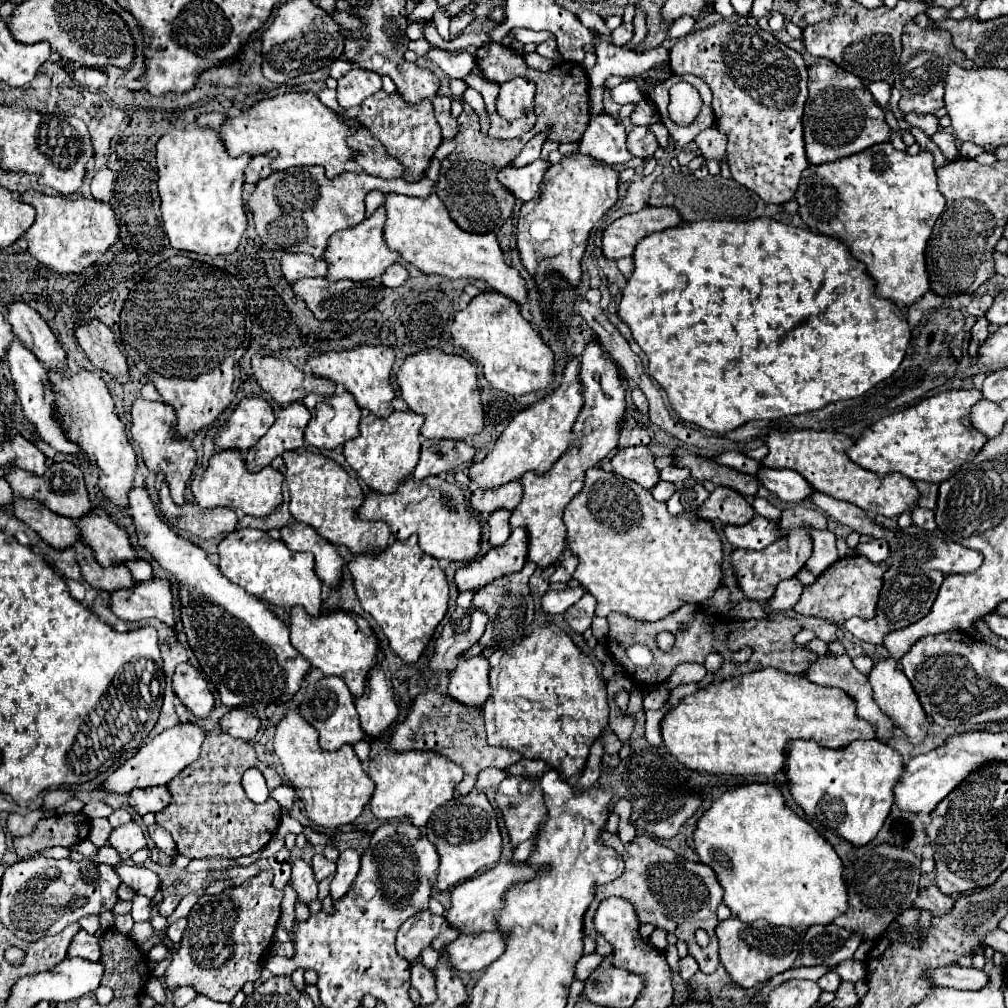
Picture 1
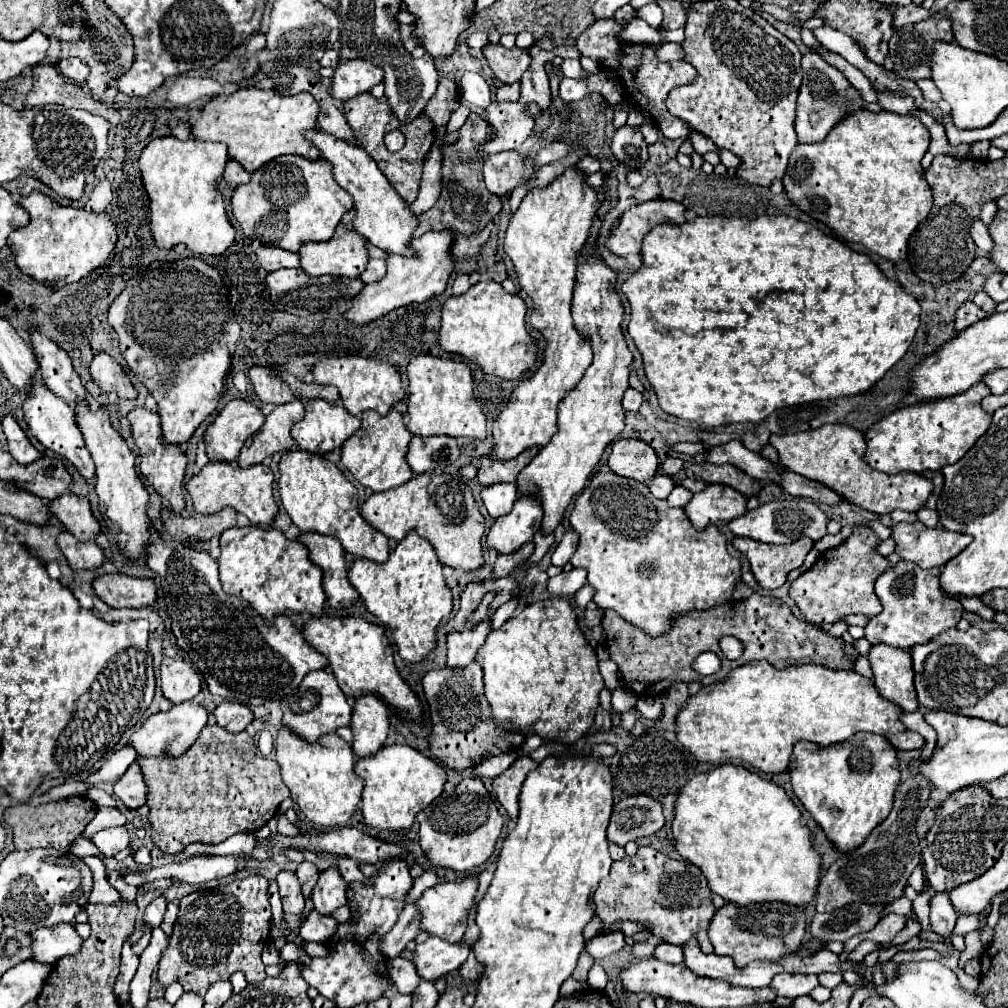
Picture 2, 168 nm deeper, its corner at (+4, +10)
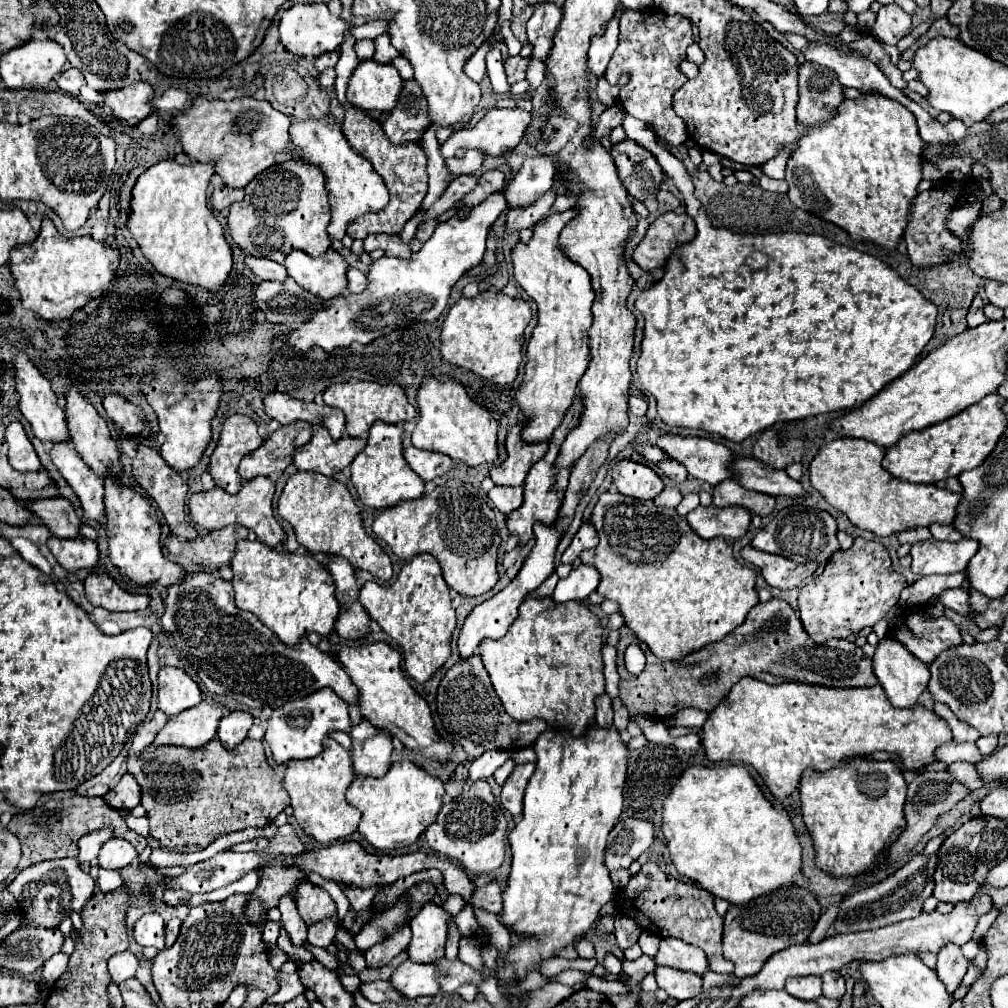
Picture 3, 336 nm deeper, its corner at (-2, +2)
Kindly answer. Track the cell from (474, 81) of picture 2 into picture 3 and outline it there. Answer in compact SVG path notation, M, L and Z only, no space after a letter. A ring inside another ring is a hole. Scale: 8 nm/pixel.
M514 107L514 109L490 109L475 127L454 132L440 145L440 152L445 159L454 157L459 149L484 149L488 155L494 155L494 157L502 155L506 151L512 151L520 143L520 139L524 137L526 129L532 125L534 117L536 117L534 113L522 111L518 107Z

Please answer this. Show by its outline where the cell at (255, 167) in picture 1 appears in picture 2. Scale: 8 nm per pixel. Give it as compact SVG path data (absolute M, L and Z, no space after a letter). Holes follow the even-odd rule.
M228 161L226 169L224 169L224 183L228 187L238 187L240 183L248 183L250 181L250 173L246 173L246 169L242 169L242 165L238 165L236 161Z

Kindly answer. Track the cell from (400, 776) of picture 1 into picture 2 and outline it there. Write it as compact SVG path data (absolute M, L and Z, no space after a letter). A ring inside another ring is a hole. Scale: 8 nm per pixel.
M410 745L382 747L374 757L358 759L354 773L364 781L362 789L362 817L368 827L378 831L410 829L416 815L428 807L446 783L446 769L430 757L412 749Z

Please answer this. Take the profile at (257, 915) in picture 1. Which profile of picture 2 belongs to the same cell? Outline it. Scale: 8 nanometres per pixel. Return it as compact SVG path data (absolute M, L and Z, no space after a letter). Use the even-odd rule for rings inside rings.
M248 875L242 881L220 883L214 889L182 897L174 933L160 955L158 983L168 987L178 981L186 993L200 997L206 995L212 983L226 981L236 971L242 971L250 985L260 983L266 977L260 953L268 943L270 917L268 881L260 875Z

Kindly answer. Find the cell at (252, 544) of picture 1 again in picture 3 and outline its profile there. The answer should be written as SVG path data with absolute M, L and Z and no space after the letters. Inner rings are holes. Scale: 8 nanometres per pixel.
M240 541L230 561L234 571L234 603L254 613L280 641L294 645L302 635L316 631L328 635L338 615L338 601L334 597L334 581L330 573L310 553L280 553L262 541Z

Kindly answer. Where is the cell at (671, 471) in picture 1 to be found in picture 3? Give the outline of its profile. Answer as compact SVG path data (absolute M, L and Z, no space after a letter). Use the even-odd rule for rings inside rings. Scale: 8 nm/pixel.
M666 459L660 463L660 469L666 473L668 479L676 481L676 483L682 483L686 477L688 477L688 471L678 463L678 461L672 461L672 459Z

